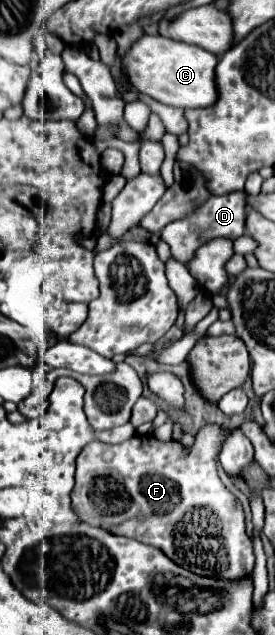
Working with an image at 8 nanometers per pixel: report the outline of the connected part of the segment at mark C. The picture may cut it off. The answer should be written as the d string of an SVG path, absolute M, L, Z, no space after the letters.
M141 36L127 52L129 82L153 100L175 108L207 108L217 102L215 66L219 58L199 46L163 36Z

